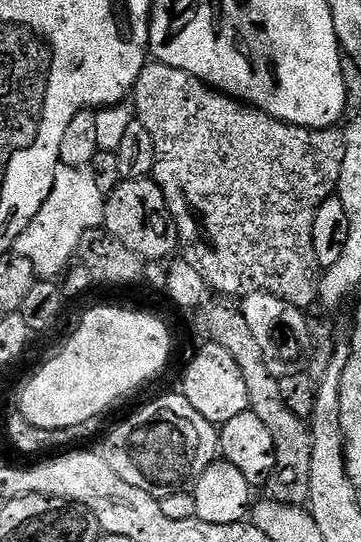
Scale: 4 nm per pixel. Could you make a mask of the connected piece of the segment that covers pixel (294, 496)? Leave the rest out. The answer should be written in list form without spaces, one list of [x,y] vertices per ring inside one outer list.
[[[206,304],[192,318],[202,343],[214,342],[219,344],[219,348],[227,348],[227,352],[231,352],[235,364],[239,364],[239,372],[243,372],[243,381],[247,384],[249,409],[255,416],[259,416],[259,420],[263,420],[263,425],[271,431],[271,440],[275,440],[275,468],[263,487],[264,497],[271,502],[304,507],[311,492],[312,429],[307,425],[306,419],[291,412],[283,402],[278,379],[267,372],[267,360],[263,360],[263,351],[255,336],[251,336],[251,328],[247,328],[247,320],[236,305]]]

